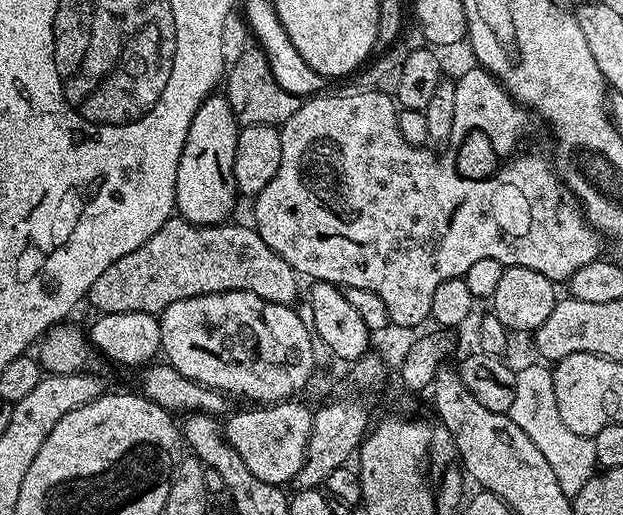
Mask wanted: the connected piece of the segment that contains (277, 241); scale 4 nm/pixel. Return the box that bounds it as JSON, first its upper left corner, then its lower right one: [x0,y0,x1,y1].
[252,65,602,327]

